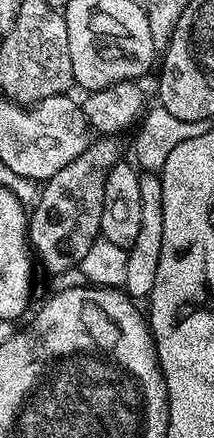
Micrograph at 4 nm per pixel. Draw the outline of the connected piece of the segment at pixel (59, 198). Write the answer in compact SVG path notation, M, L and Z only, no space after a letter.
M116 137L93 138L81 155L74 157L70 165L58 169L58 173L54 173L54 177L41 186L44 188L40 191L40 200L28 216L28 241L39 266L41 263L49 276L79 267L90 245L101 238L106 177L110 169L121 162L120 142Z

